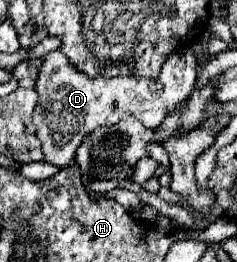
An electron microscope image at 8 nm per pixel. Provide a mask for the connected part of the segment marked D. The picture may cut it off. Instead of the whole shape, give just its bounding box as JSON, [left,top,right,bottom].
[33,47,193,169]

